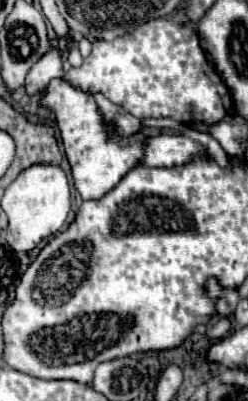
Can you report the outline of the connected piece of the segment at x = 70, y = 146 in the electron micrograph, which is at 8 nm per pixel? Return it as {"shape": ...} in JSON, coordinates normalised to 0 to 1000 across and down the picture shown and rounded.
{"shape":[[[214,197],[198,207],[181,237],[165,242],[165,262],[190,262],[230,292],[254,367],[286,406],[294,451],[335,496],[407,496],[431,476],[448,476],[488,441],[569,401],[585,347],[649,332],[641,322],[577,322],[577,332],[520,347],[456,342],[456,322],[415,312],[415,287],[399,282],[375,237],[302,222],[262,197]]]}

